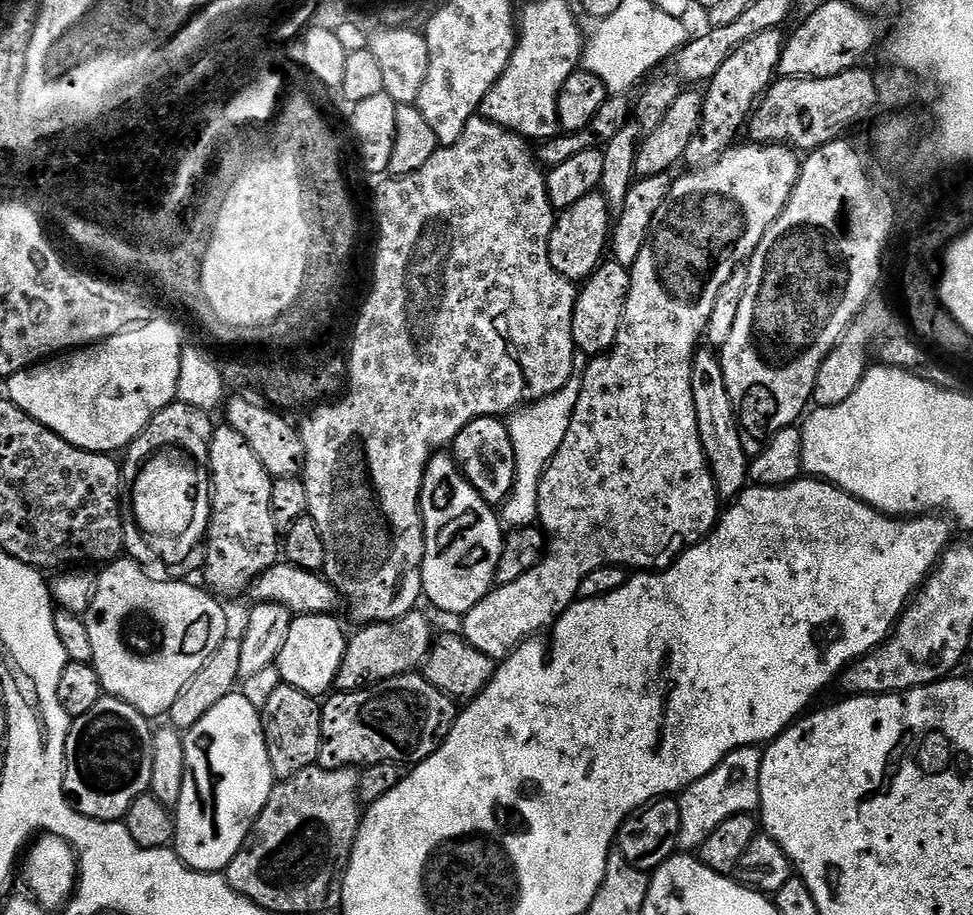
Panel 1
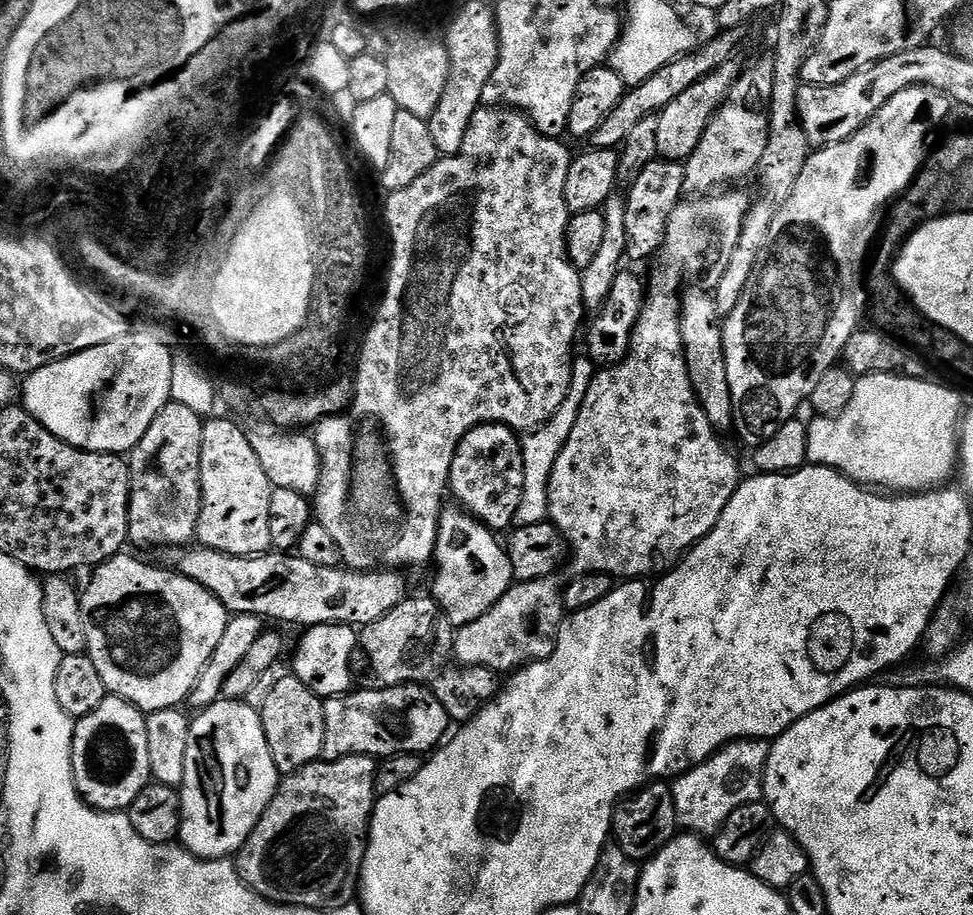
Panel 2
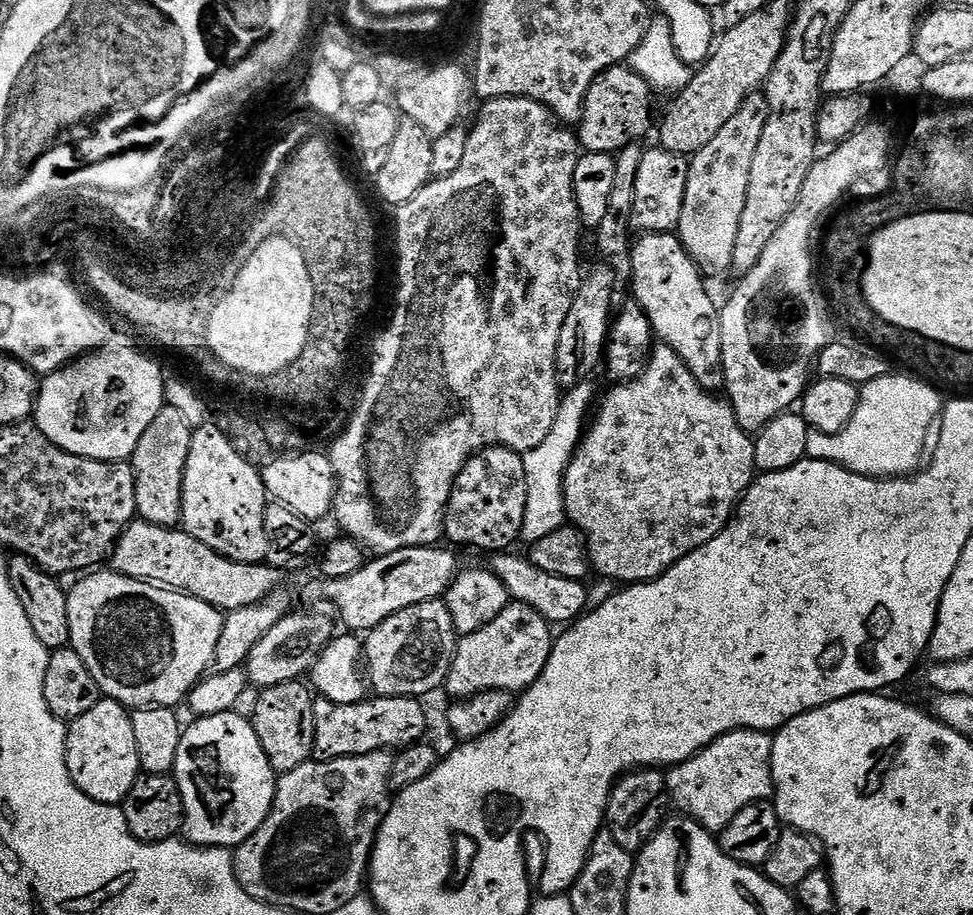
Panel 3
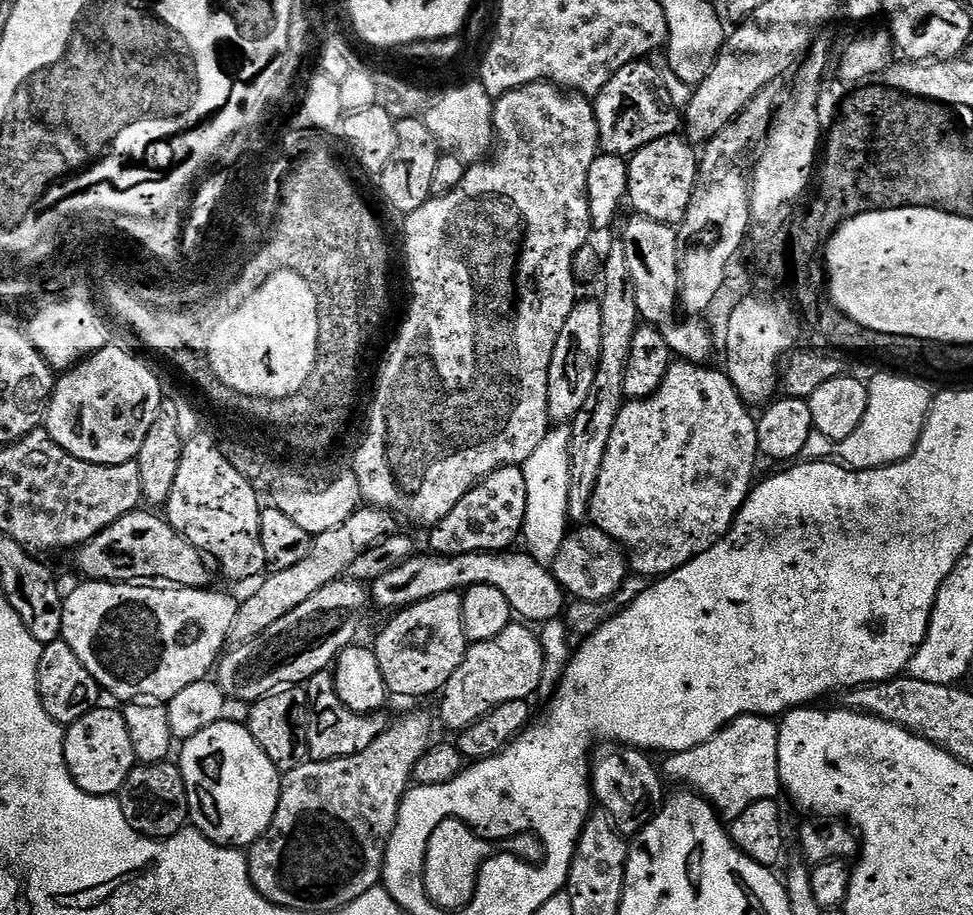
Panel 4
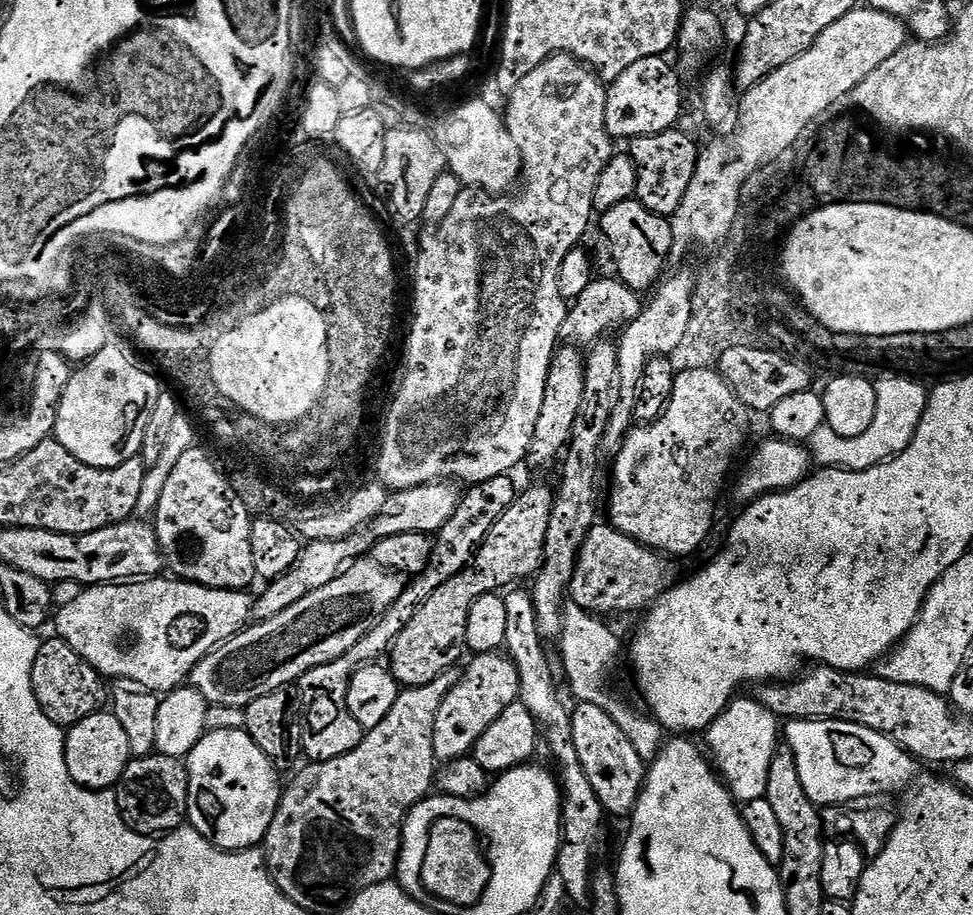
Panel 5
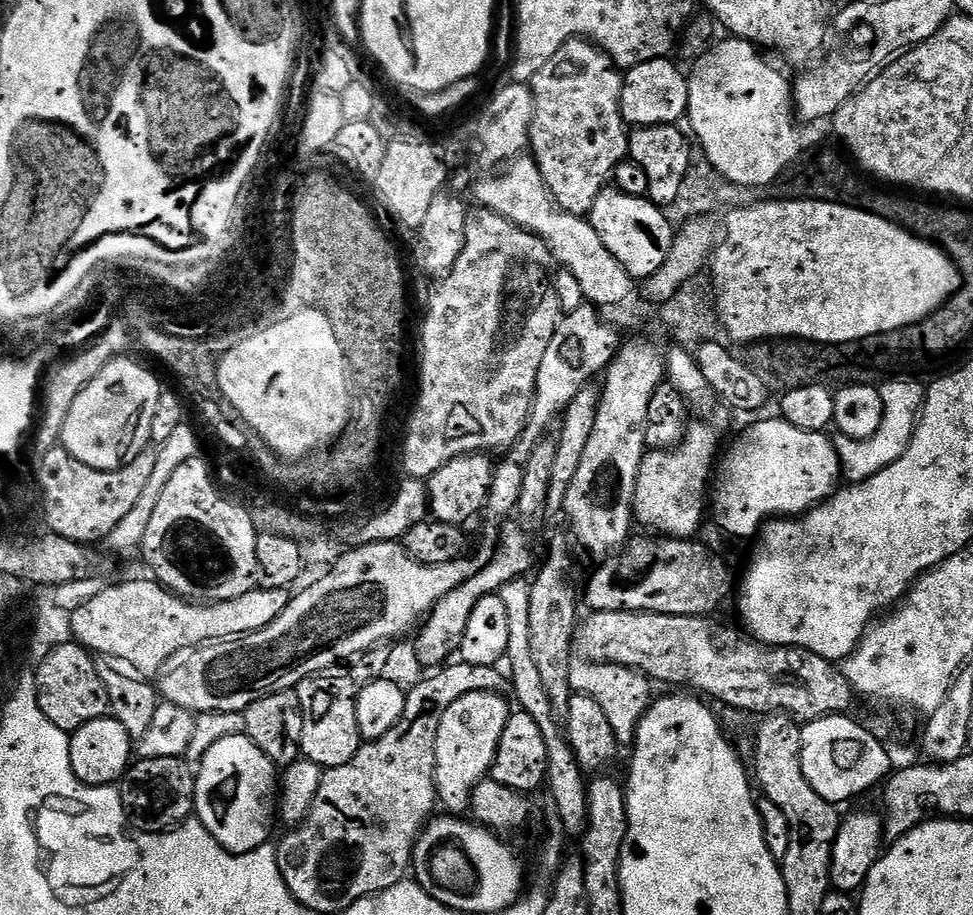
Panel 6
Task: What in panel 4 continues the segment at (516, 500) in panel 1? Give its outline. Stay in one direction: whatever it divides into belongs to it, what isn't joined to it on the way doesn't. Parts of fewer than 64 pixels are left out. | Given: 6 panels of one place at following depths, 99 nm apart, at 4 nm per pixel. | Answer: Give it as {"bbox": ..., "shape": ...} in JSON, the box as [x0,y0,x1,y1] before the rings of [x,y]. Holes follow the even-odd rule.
{"bbox":[522,426,572,565],"shape":[[[556,426],[548,431],[546,438],[542,438],[538,450],[526,458],[522,465],[526,480],[526,514],[522,531],[522,543],[529,556],[533,556],[540,564],[551,565],[556,557],[558,546],[567,538],[570,531],[568,507],[570,506],[570,438],[572,429],[568,426]]]}

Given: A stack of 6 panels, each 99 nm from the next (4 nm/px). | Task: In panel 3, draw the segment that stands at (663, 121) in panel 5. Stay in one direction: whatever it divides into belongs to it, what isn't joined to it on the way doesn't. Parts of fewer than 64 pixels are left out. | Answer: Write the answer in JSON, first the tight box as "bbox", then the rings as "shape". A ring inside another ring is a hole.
{"bbox":[578,66,654,154],"shape":[[[631,66],[607,68],[590,86],[584,113],[578,125],[578,139],[585,153],[615,154],[628,144],[643,141],[652,124],[654,90]]]}

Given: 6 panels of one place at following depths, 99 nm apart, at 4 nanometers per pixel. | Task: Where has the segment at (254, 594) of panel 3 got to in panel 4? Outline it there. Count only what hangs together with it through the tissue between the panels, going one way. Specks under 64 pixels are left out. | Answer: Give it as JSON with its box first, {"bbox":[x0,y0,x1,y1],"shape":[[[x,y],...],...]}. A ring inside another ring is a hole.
{"bbox":[75,510,209,588],"shape":[[[137,510],[118,518],[102,532],[95,536],[93,540],[86,544],[80,545],[75,553],[76,564],[80,567],[81,577],[88,580],[105,580],[111,584],[134,584],[137,582],[163,582],[168,586],[177,588],[206,588],[209,587],[208,568],[205,557],[199,552],[194,545],[189,542],[174,526],[168,524],[163,515],[155,516],[152,512]]]}

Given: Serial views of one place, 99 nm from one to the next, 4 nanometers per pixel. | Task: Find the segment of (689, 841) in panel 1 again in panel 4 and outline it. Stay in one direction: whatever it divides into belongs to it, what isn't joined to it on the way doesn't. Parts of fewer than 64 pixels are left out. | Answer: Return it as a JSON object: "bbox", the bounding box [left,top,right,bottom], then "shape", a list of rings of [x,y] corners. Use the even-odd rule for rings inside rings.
{"bbox":[662,716,781,822],"shape":[[[739,716],[702,746],[669,755],[662,772],[669,781],[686,782],[725,821],[731,822],[754,802],[775,799],[781,793],[779,737],[779,725],[771,717]]]}

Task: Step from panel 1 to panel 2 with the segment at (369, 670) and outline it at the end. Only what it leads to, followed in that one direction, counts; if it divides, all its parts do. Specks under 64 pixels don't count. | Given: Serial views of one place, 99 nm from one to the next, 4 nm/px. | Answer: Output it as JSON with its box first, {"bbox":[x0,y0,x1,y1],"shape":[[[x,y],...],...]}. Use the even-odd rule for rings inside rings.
{"bbox":[359,595,454,688],"shape":[[[431,595],[414,596],[405,598],[390,610],[390,614],[378,618],[378,622],[363,625],[359,633],[362,656],[364,652],[376,675],[375,683],[381,688],[393,688],[399,684],[427,685],[435,680],[452,656],[454,629],[444,617],[444,611]]]}

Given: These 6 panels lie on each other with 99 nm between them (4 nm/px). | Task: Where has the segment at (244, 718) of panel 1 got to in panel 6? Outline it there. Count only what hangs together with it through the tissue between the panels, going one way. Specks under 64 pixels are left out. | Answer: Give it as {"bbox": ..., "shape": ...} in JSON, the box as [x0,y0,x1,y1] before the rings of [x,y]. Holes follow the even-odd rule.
{"bbox":[195,735,278,852],"shape":[[[248,735],[222,738],[204,757],[198,761],[196,772],[196,806],[195,819],[210,830],[210,834],[228,852],[249,852],[258,846],[269,843],[272,832],[272,819],[278,816],[278,768],[273,764]]]}

